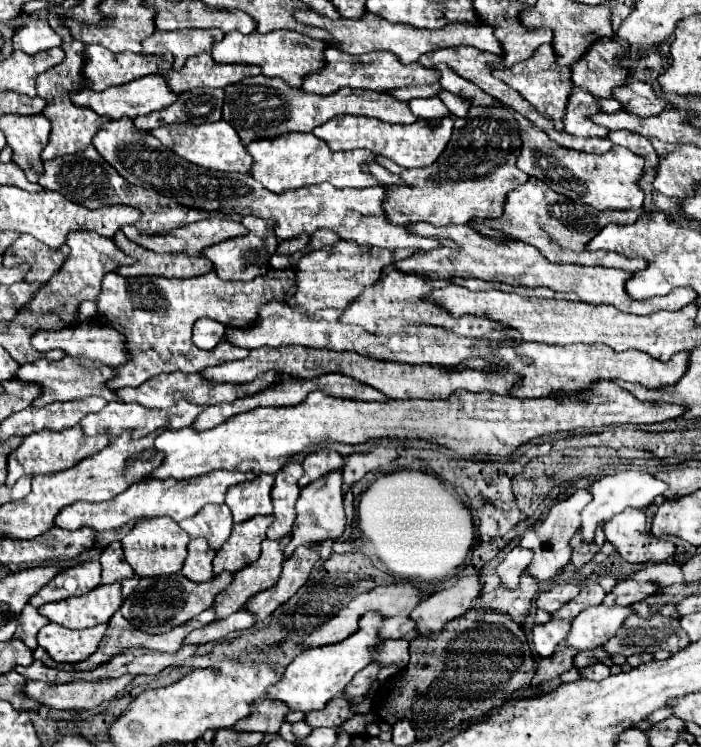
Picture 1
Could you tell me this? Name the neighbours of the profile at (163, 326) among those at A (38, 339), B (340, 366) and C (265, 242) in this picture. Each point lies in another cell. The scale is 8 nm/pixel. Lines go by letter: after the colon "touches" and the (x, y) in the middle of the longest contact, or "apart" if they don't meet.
A: touches (122, 337)
B: touches (224, 362)
C: touches (236, 280)

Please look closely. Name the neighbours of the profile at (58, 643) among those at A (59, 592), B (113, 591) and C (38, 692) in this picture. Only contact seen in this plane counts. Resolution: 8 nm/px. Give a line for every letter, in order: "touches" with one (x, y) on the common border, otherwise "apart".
A: apart
B: touches (76, 629)
C: apart

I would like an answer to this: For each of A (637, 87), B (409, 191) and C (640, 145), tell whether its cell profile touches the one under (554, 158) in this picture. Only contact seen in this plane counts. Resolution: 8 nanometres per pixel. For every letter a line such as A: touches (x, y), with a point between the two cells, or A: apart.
A: apart
B: touches (521, 145)
C: touches (632, 152)

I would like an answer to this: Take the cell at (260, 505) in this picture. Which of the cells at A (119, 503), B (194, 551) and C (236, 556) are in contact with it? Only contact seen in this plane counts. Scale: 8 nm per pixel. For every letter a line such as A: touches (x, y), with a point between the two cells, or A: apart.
A: touches (236, 484)
B: apart
C: touches (253, 517)

